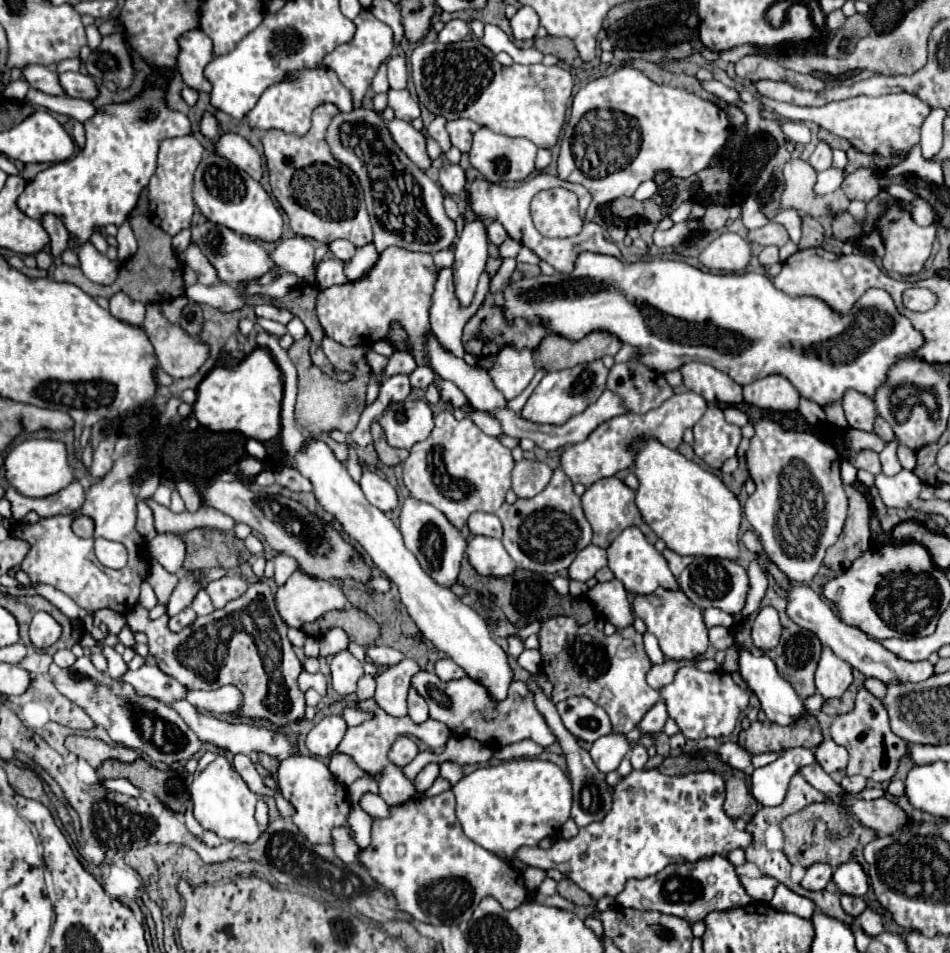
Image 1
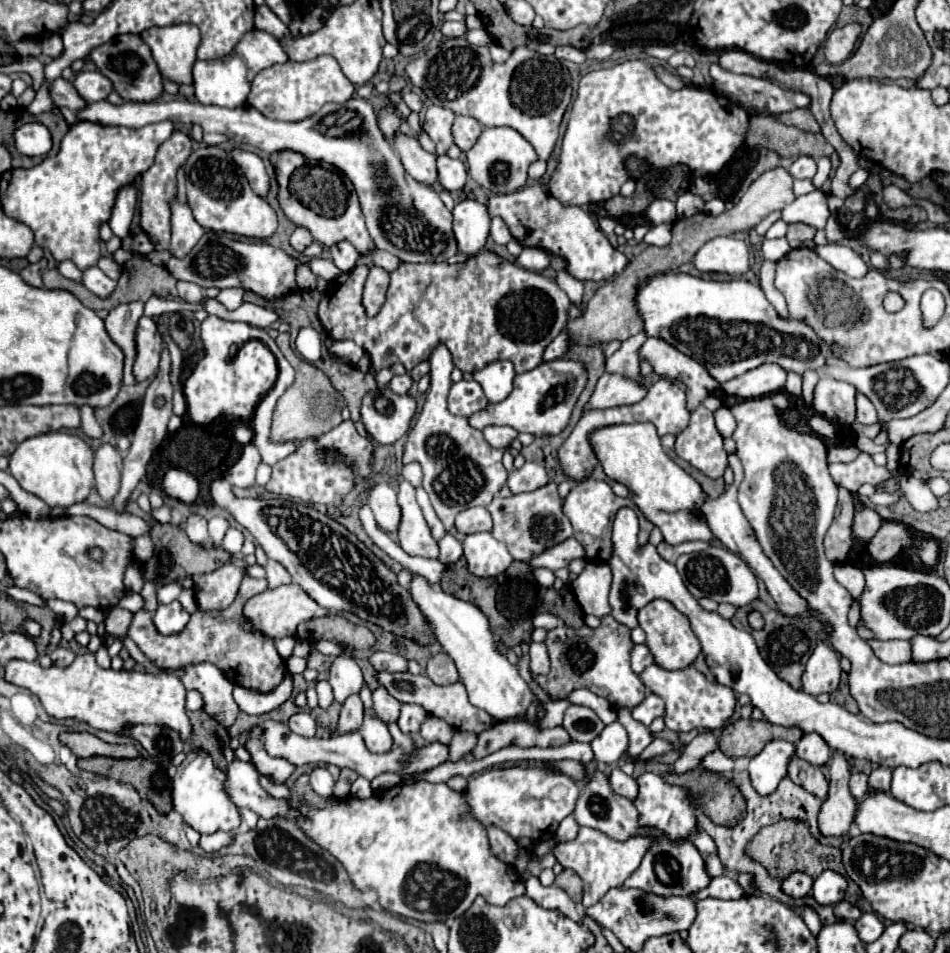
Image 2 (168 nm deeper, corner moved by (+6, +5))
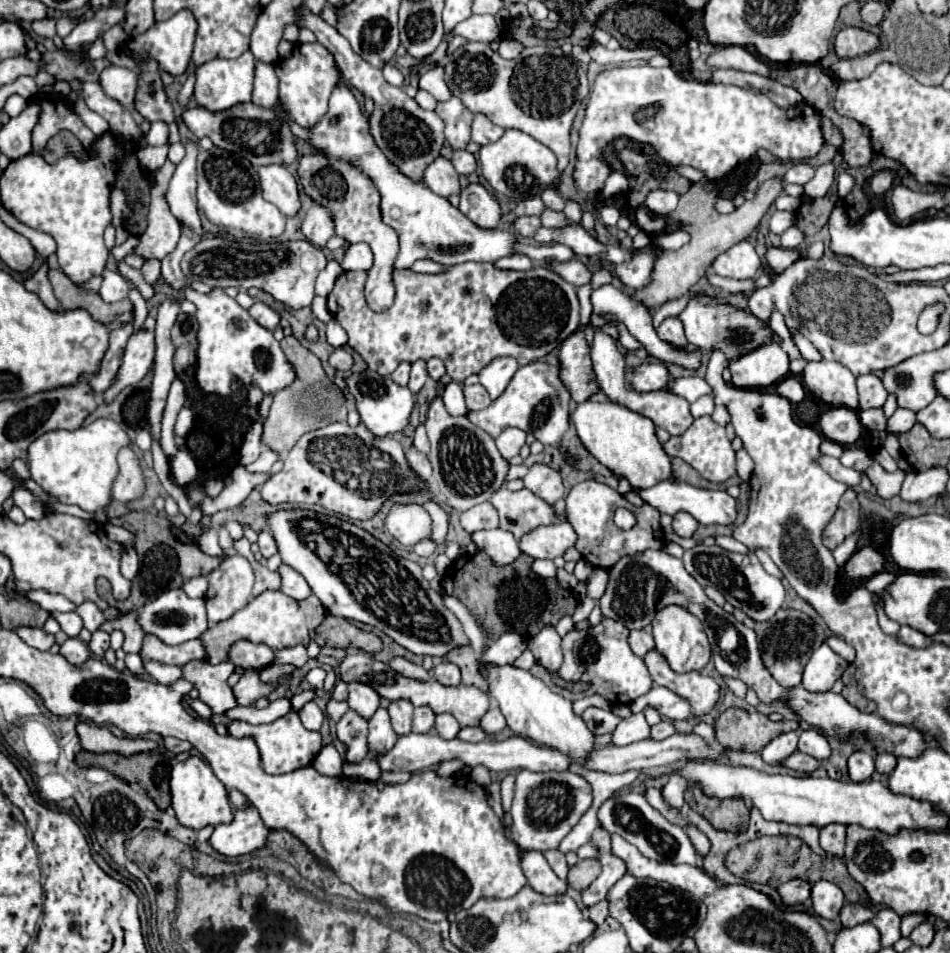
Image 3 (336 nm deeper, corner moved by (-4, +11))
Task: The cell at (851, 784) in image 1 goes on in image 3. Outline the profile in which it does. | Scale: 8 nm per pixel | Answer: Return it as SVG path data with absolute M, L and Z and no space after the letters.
M854 751L848 757L848 775L850 781L854 783L862 783L868 781L874 773L874 757L868 755L866 751Z

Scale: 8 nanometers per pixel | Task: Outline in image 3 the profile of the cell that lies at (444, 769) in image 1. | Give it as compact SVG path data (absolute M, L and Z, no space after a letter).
M492 705L490 711L484 715L484 719L480 721L480 727L486 731L486 733L500 733L504 727L506 727L506 721L504 721L504 715L502 711Z

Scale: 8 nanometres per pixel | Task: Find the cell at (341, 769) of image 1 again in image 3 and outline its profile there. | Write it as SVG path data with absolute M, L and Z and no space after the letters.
M464 727L464 729L458 733L458 739L470 741L470 743L478 743L478 741L484 741L484 739L486 739L486 733L484 733L482 727Z

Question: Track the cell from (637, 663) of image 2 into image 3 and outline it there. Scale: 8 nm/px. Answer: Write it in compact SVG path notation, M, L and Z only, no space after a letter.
M630 631L628 635L628 645L630 649L638 655L638 657L644 657L650 649L654 649L654 639L650 633L646 631Z

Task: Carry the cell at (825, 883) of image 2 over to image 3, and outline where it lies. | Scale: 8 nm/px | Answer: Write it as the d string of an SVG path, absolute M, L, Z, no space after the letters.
M830 881L814 883L810 897L814 913L824 919L836 919L844 905L844 893Z

